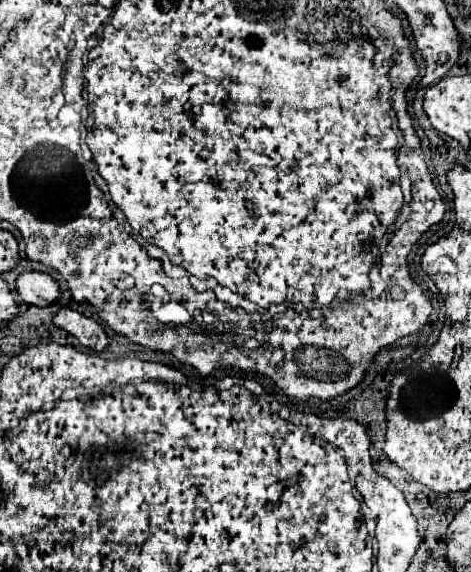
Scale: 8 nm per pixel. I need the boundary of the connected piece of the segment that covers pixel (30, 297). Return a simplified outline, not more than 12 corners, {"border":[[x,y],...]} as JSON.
{"border":[[47,272],[17,276],[17,294],[27,304],[47,306],[59,286]]}

